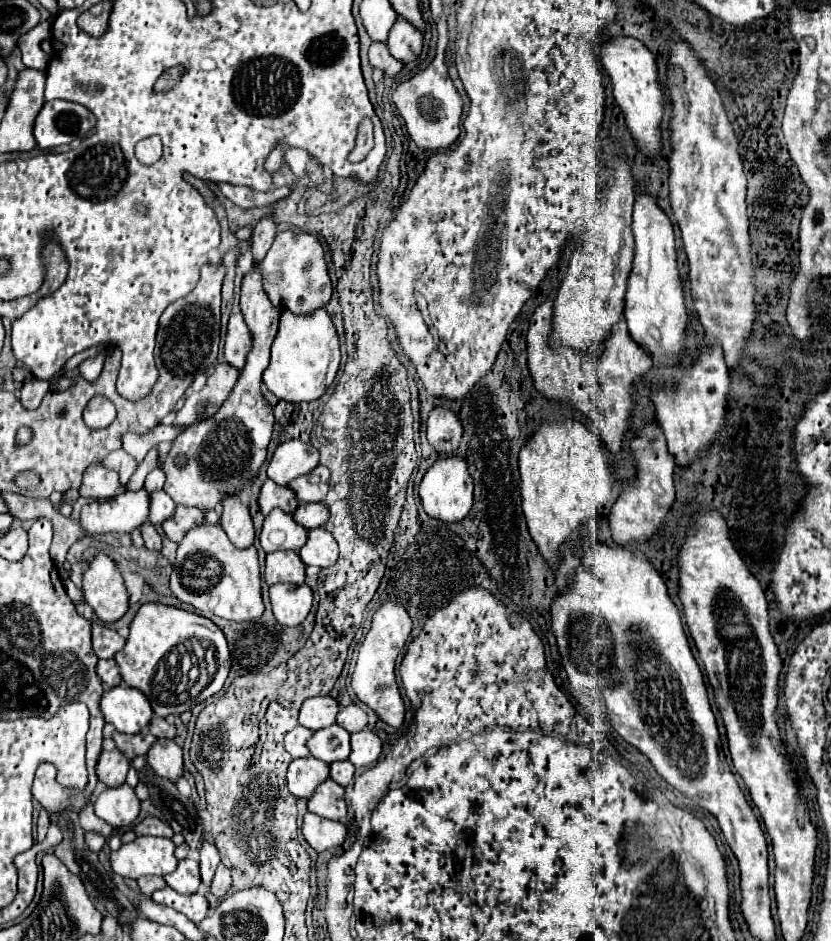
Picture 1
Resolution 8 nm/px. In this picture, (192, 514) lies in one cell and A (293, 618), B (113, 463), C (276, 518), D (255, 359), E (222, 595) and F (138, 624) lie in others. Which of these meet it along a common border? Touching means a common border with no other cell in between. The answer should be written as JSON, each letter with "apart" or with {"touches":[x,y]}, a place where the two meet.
{"A":"apart","B":"apart","C":"apart","D":{"touches":[187,506]},"E":{"touches":[190,529]},"F":"apart"}

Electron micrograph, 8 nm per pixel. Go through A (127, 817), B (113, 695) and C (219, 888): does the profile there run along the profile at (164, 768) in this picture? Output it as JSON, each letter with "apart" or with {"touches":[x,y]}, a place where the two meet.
{"A":"apart","B":"apart","C":"apart"}

